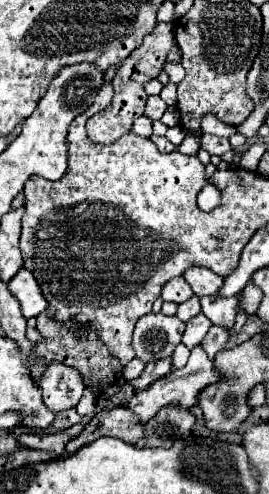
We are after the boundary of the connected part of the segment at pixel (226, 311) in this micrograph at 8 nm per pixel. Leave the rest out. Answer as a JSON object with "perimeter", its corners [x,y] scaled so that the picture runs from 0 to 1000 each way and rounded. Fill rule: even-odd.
{"perimeter":[[[747,599],[747,632],[807,660],[866,664],[881,640],[881,603],[836,599]]]}

